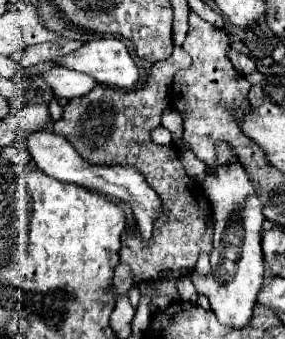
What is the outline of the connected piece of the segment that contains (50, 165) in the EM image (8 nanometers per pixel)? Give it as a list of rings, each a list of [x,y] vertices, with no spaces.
[[[38,131],[34,135],[26,137],[26,147],[34,159],[34,163],[50,177],[64,181],[64,183],[74,183],[80,187],[86,187],[90,191],[96,191],[100,195],[106,197],[114,197],[120,199],[126,207],[132,209],[134,219],[136,219],[136,229],[140,233],[140,239],[144,243],[148,243],[152,239],[152,227],[154,221],[158,217],[162,217],[164,207],[162,207],[162,199],[158,197],[158,193],[154,193],[152,187],[148,187],[146,179],[142,177],[142,173],[130,165],[94,165],[90,161],[86,161],[66,139],[50,133],[50,131]]]

